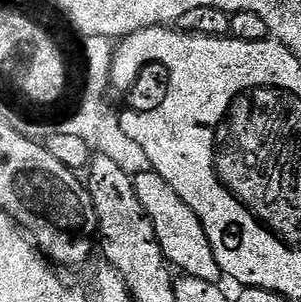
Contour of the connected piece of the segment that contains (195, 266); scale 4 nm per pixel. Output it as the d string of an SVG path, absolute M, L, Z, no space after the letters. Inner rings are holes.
M148 171L133 177L135 195L139 195L139 203L143 203L143 211L151 219L155 227L155 235L159 247L163 247L163 255L170 266L182 274L195 279L207 279L220 282L223 274L215 259L215 251L211 251L211 243L207 239L207 231L203 231L203 223L199 223L199 215L179 199L179 191L163 179L163 175ZM181 269L181 270L180 270Z

